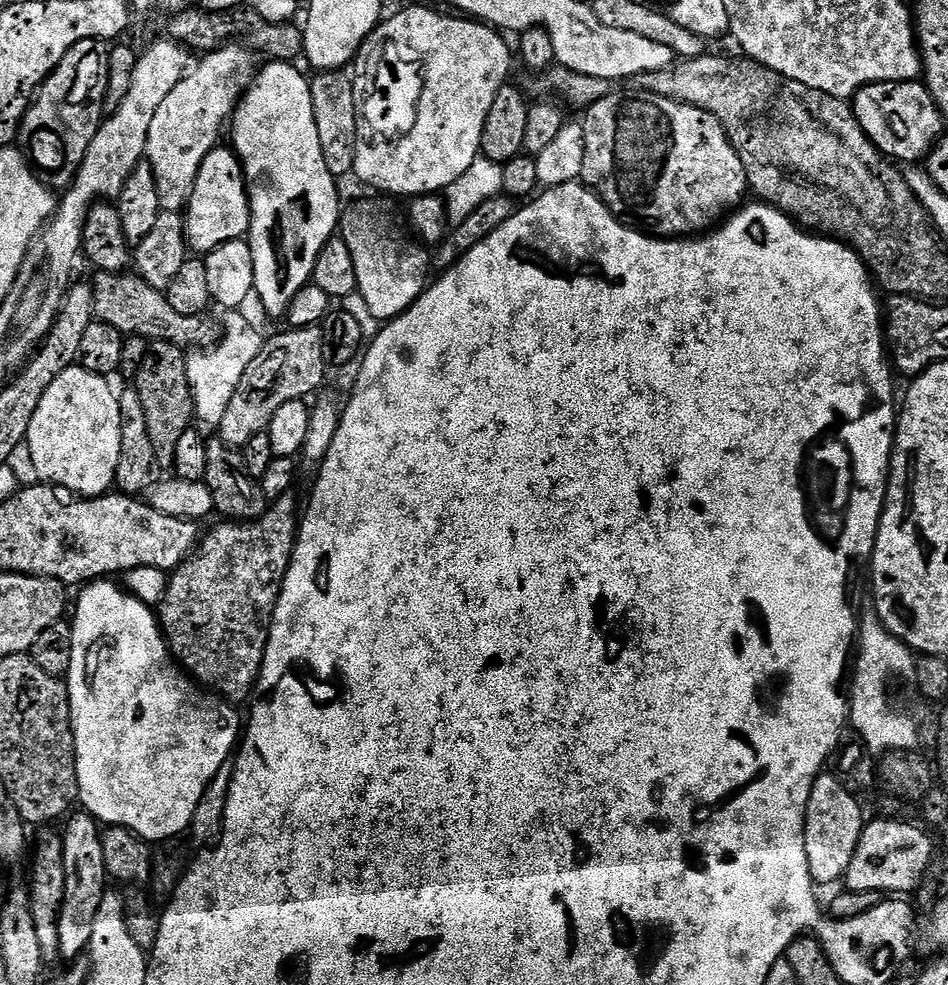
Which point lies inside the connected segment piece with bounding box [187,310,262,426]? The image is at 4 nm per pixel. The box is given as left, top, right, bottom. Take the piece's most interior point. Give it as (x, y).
(214, 373)

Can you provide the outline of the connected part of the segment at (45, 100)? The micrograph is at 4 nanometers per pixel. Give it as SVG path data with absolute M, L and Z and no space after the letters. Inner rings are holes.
M80 40L36 93L20 124L18 144L49 189L64 190L75 180L94 134L105 119L109 45L103 40Z

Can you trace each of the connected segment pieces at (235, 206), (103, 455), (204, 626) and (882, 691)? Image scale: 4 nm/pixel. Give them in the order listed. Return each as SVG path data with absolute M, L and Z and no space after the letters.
M224 147L211 148L206 158L202 158L202 166L194 182L194 194L190 194L190 202L183 213L188 247L196 254L210 253L226 242L245 239L248 234L251 206L243 166L233 149Z
M79 366L67 368L50 382L50 390L42 394L42 402L38 402L34 418L30 418L26 441L26 452L28 448L28 456L41 481L80 498L103 496L113 491L118 458L122 454L122 414L117 389L112 389L108 383L105 377Z
M295 495L280 496L271 501L270 507L264 515L257 520L247 522L220 522L220 525L201 539L198 544L198 551L189 556L175 572L168 577L168 588L165 590L164 599L158 605L158 619L164 633L164 639L168 642L168 647L175 659L201 685L207 686L213 693L219 694L233 706L240 706L240 703L247 701L253 695L256 679L260 677L260 667L264 661L264 651L268 641L268 628L272 624L272 615L276 609L276 600L280 596L280 588L284 585L284 575L288 572L288 564L292 560L292 550L296 546L296 534L298 531L298 508L296 512Z
M865 603L858 614L855 647L858 651L854 656L854 671L850 676L851 731L854 730L860 735L859 743L865 749L868 747L869 753L885 754L919 749L921 747L919 722L910 713L903 712L888 693L888 683L895 676L915 677L917 657L911 648L904 645L894 634L890 634L890 630L886 630L873 603Z

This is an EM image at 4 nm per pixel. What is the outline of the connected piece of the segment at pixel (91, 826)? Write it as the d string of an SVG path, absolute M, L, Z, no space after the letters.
M76 810L67 817L68 825L62 828L64 838L64 865L66 866L66 898L58 920L58 946L60 960L79 960L88 951L90 934L94 934L94 917L105 892L110 888L106 870L106 854L102 854L101 825L90 813Z

